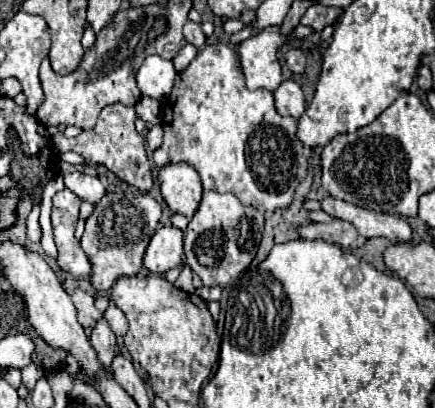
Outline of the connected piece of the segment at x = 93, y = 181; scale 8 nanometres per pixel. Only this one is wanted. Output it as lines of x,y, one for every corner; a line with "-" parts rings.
75,171
63,174
64,184
69,191
73,191
79,199
97,205
105,195
105,187
97,177
83,177
83,172

